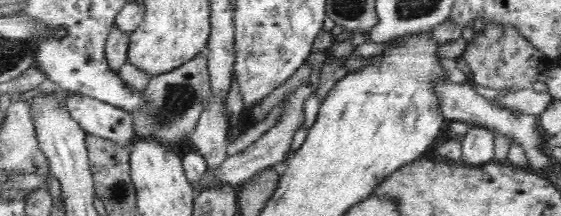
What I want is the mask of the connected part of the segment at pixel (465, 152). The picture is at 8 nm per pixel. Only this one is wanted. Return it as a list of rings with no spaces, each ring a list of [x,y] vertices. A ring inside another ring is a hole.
[[[474,126],[464,134],[461,141],[462,160],[466,166],[483,166],[488,161],[495,161],[495,133],[482,126]]]

